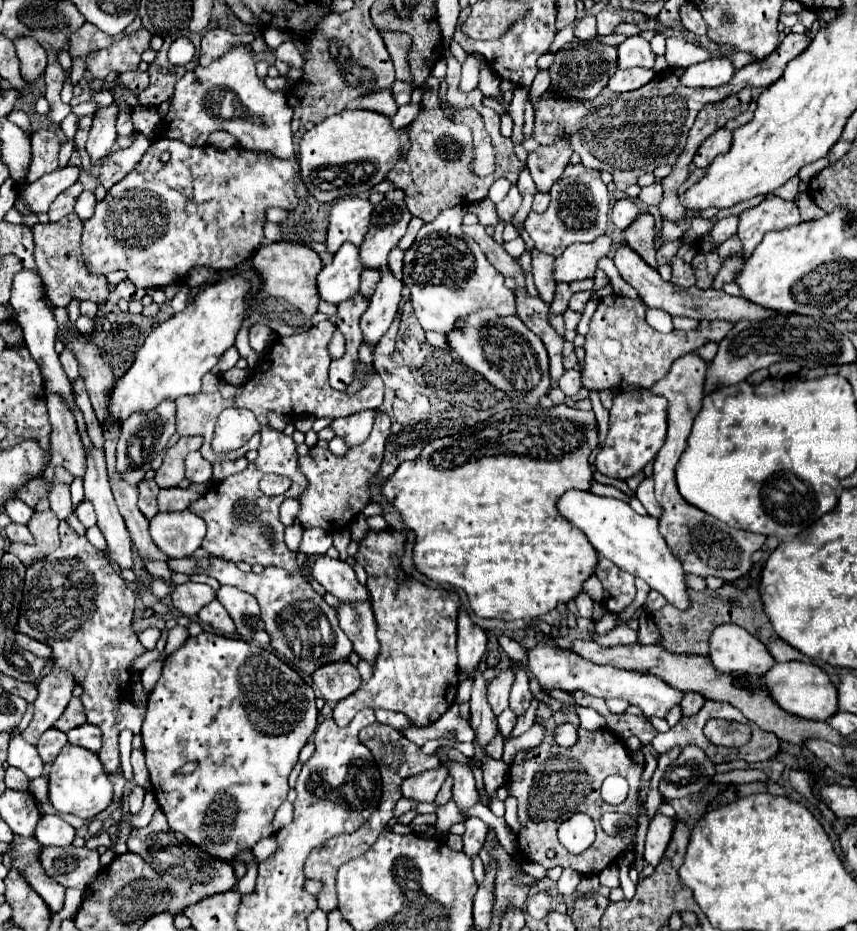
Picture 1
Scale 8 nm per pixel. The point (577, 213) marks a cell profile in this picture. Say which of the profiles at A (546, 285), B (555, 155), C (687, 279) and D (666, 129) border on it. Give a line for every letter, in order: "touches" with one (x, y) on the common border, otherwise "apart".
A: touches (545, 253)
B: touches (559, 178)
C: apart
D: touches (588, 167)

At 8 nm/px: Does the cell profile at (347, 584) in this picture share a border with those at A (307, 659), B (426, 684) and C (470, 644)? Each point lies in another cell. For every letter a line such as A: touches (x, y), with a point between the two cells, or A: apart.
A: touches (311, 566)
B: touches (367, 591)
C: apart

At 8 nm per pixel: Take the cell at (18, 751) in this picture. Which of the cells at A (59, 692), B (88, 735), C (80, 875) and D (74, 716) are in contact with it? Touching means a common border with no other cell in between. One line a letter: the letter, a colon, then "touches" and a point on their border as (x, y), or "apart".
A: touches (27, 741)
B: apart
C: apart
D: apart

